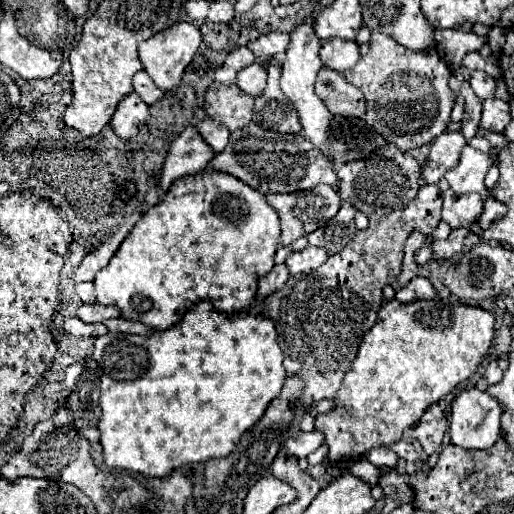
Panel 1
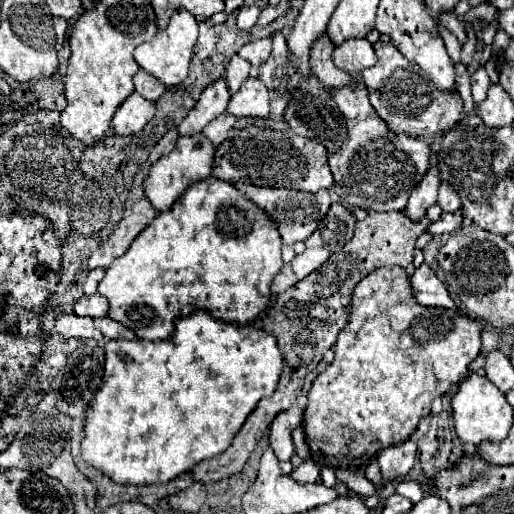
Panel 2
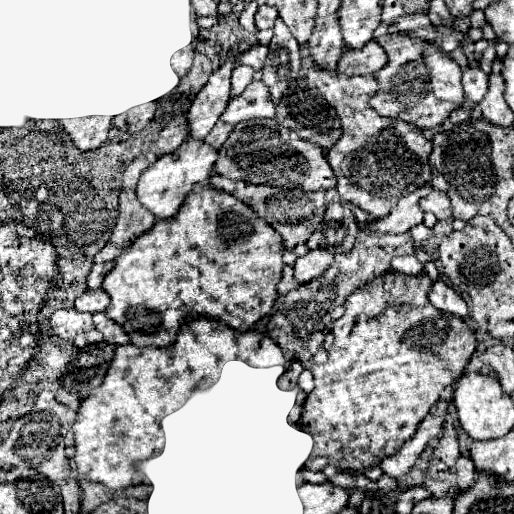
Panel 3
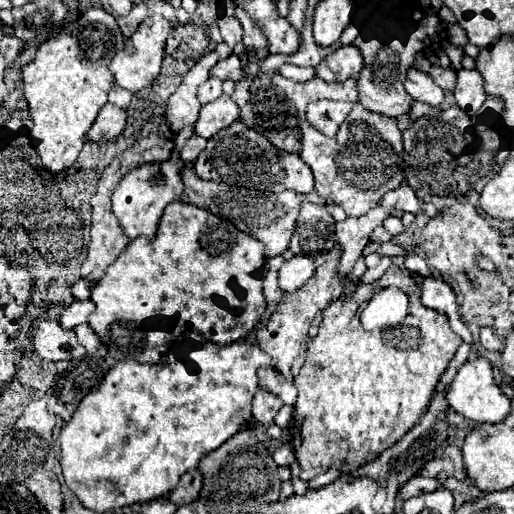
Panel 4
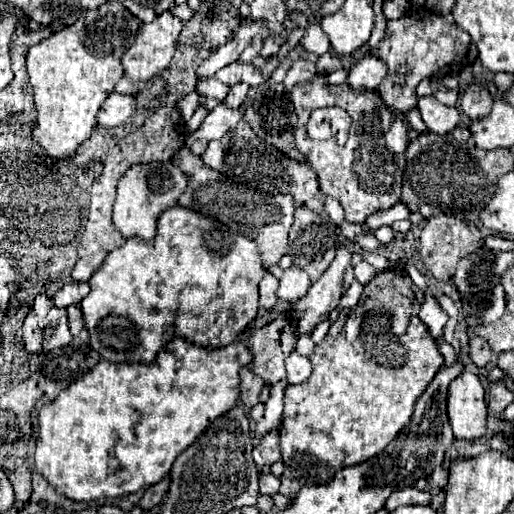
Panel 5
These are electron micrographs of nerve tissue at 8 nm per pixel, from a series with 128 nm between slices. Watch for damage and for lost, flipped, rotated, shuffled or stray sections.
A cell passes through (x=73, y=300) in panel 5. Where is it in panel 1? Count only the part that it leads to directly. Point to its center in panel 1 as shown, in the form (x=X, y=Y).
(x=97, y=313)

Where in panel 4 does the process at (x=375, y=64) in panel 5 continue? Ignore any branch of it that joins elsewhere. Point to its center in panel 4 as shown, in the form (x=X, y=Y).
(x=346, y=63)

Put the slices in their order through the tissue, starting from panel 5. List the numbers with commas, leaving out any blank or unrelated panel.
5, 4, 3, 2, 1

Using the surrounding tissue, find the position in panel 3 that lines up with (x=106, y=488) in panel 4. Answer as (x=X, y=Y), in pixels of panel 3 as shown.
(x=112, y=474)

